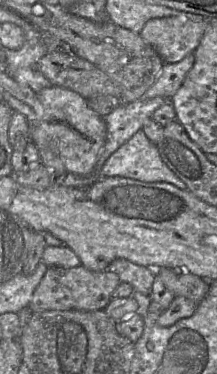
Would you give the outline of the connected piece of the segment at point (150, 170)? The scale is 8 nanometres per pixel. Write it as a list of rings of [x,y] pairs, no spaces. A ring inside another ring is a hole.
[[[141,130],[113,152],[97,170],[98,177],[119,176],[142,182],[167,182],[180,190],[187,186],[162,160],[156,145]]]

